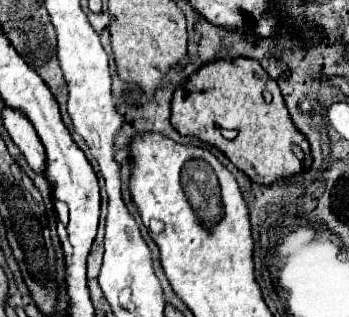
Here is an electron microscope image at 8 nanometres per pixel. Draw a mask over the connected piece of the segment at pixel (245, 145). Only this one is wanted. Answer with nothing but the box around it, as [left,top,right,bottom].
[170,59,312,185]

